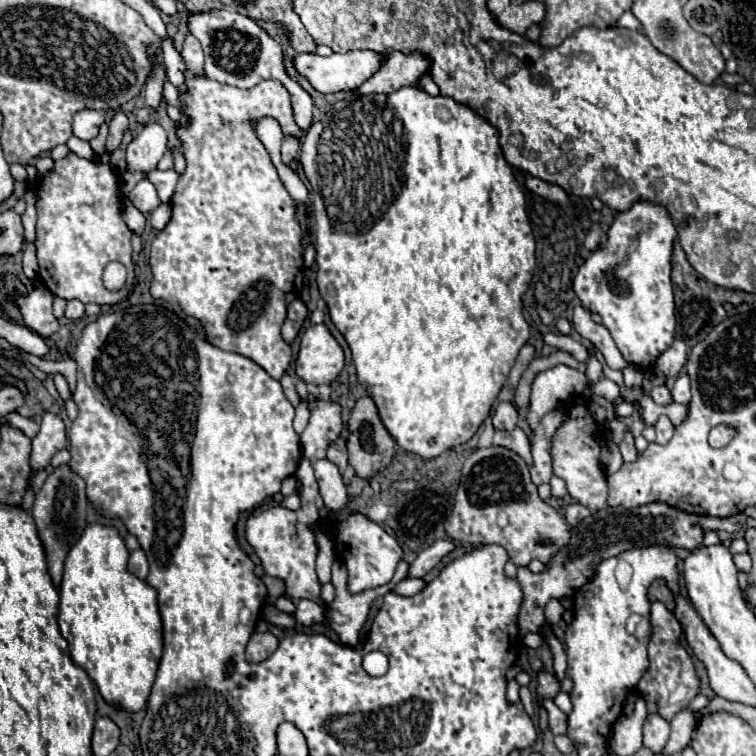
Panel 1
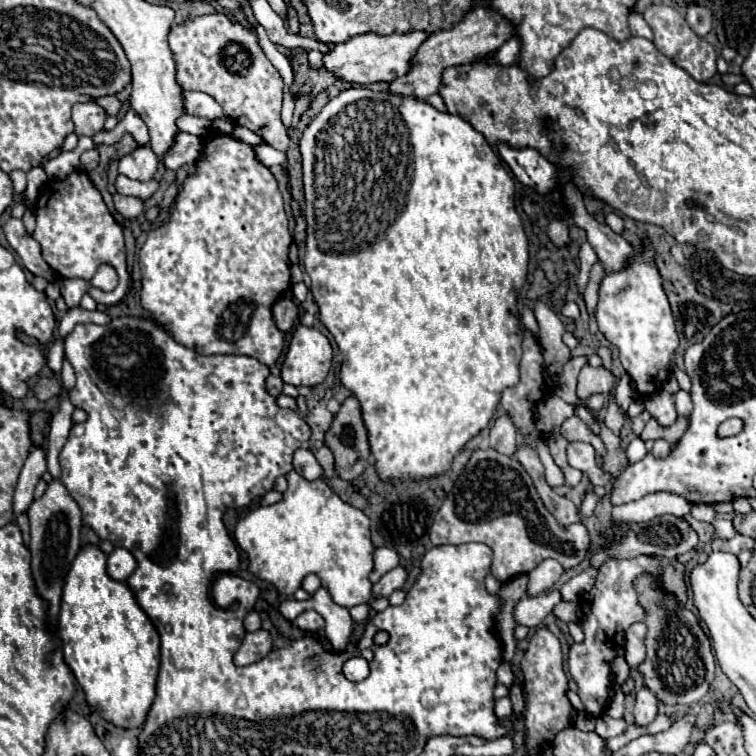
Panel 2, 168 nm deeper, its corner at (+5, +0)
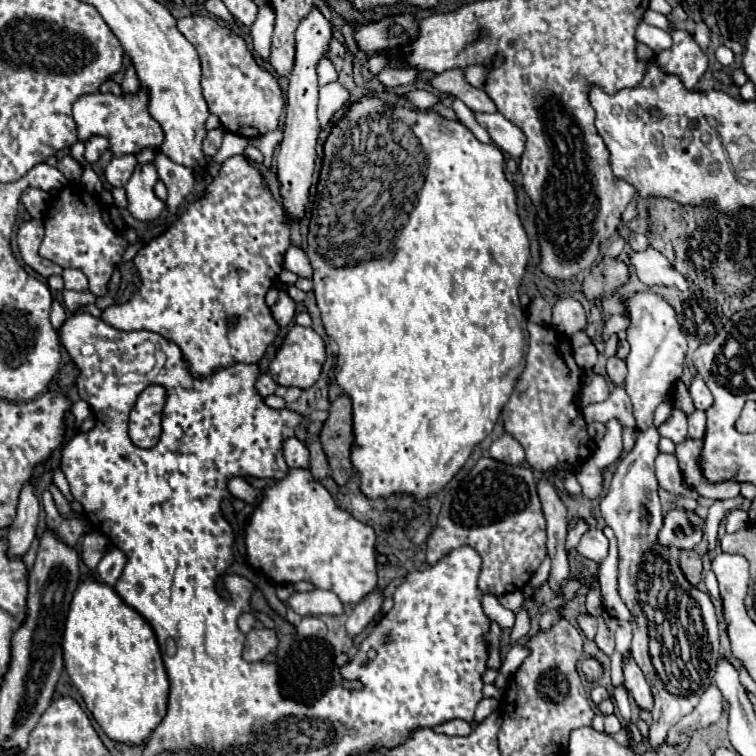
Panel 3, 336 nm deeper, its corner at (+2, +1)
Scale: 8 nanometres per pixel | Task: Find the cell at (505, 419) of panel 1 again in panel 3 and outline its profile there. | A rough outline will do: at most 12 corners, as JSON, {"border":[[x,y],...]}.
{"border":[[508,432],[490,446],[490,456],[508,464],[524,464],[524,448]]}

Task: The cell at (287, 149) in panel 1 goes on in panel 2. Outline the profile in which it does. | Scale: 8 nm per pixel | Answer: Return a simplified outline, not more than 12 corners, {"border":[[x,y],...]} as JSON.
{"border":[[223,13],[173,27],[185,91],[287,151],[283,79]]}

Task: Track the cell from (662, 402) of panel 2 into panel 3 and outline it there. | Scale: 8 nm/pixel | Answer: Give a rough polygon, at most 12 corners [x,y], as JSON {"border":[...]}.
{"border":[[672,406],[660,436],[682,442],[688,436],[686,414]]}

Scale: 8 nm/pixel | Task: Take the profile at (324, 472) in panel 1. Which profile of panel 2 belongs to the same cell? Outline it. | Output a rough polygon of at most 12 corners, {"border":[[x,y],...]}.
{"border":[[297,449],[293,469],[309,481],[321,479],[321,465],[309,449]]}

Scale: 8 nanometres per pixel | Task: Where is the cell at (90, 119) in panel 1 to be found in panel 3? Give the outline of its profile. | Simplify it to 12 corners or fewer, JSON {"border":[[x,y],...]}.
{"border":[[144,90],[100,92],[72,106],[78,138],[112,142],[114,156],[158,150],[160,124]]}

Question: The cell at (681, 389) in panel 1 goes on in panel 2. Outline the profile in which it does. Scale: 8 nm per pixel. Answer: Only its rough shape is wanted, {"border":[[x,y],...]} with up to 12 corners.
{"border":[[685,391],[675,393],[677,413],[689,417],[691,397]]}

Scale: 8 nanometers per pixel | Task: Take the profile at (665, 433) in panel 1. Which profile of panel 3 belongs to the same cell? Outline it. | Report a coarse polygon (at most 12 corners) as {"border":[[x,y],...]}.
{"border":[[658,454],[656,478],[670,494],[698,498],[684,486],[674,454]]}

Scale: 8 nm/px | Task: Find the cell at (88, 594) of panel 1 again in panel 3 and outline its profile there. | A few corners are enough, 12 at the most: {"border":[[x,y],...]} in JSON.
{"border":[[88,574],[64,666],[110,740],[166,716],[152,626]]}

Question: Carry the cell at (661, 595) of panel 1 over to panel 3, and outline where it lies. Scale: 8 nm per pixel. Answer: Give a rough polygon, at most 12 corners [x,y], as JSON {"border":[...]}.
{"border":[[682,550],[678,562],[686,580],[698,586],[702,562],[694,550]]}

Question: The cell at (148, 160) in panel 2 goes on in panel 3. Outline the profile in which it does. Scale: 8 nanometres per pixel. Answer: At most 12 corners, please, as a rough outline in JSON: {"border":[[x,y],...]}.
{"border":[[154,162],[136,164],[126,184],[130,214],[154,220],[164,202],[154,196]]}

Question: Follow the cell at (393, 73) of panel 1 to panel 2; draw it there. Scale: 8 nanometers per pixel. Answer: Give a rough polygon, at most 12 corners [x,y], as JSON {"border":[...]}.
{"border":[[487,7],[433,33],[417,65],[389,83],[425,101],[447,67],[493,55],[513,27]]}

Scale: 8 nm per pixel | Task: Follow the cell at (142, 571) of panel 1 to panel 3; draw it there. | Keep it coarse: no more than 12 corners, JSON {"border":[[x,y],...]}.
{"border":[[118,548],[100,560],[94,576],[114,586],[126,564]]}

